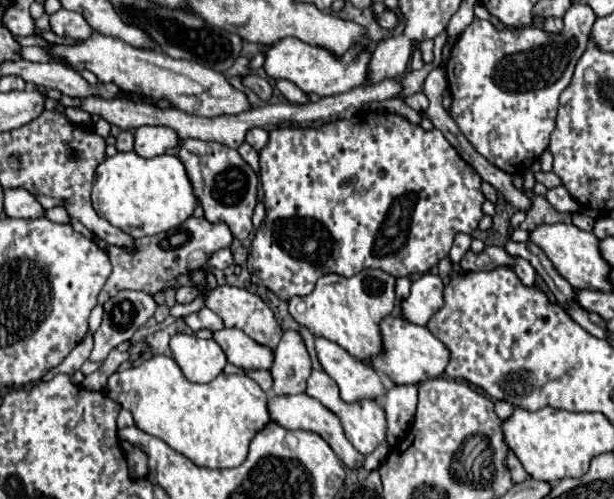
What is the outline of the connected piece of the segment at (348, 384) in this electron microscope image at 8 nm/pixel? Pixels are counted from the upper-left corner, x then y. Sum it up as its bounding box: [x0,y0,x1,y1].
[315,337,387,403]

